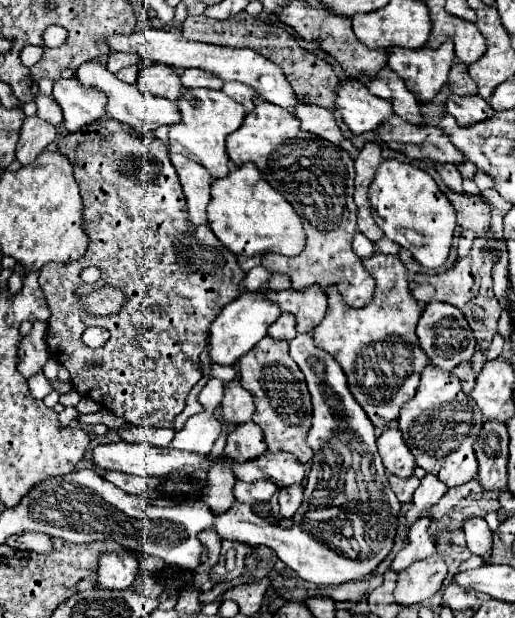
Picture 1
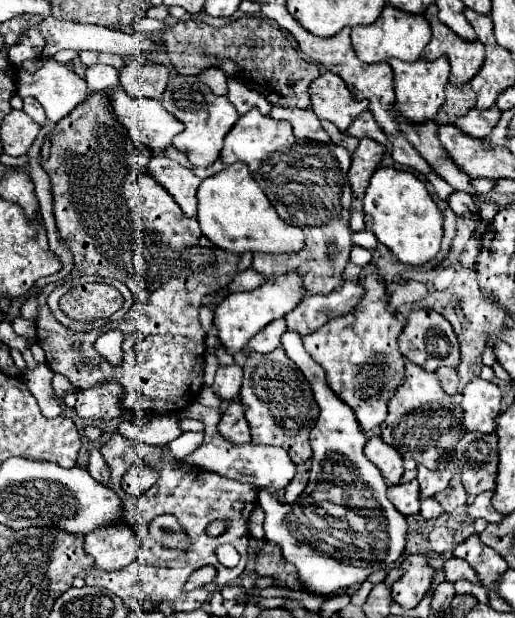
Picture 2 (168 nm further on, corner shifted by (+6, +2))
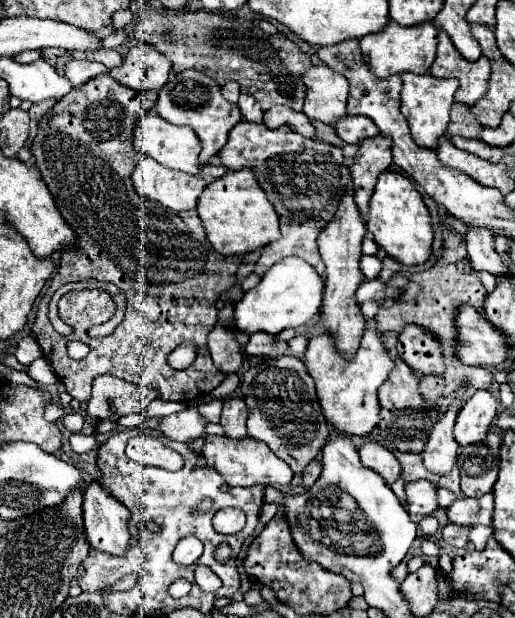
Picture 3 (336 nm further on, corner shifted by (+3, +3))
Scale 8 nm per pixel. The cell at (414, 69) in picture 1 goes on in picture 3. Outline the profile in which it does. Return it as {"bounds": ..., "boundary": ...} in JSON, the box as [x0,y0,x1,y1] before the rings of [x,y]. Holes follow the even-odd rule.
{"bounds":[401,72,459,148],"boundary":[[[403,72],[401,80],[403,80],[401,112],[409,122],[411,136],[415,138],[415,142],[421,142],[421,146],[435,148],[437,138],[443,136],[447,130],[449,110],[451,110],[459,80],[457,78],[435,78],[431,74],[413,74],[413,72]]]}

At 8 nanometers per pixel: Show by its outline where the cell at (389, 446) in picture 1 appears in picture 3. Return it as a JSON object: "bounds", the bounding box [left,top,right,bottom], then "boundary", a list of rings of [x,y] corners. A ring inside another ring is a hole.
{"bounds":[359,442,401,484],"boundary":[[[367,442],[359,450],[359,456],[361,456],[363,466],[375,470],[389,484],[393,484],[401,476],[401,464],[399,464],[399,460],[395,458],[395,454],[391,450],[387,450],[379,442]]]}

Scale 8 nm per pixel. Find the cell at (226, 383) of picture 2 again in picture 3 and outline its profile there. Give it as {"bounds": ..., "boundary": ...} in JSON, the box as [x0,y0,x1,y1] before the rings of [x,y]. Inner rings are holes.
{"bounds":[209,322,243,376],"boundary":[[[217,322],[211,338],[209,338],[209,352],[215,366],[227,376],[241,370],[243,354],[239,344],[235,342],[233,334],[223,328],[223,322]]]}

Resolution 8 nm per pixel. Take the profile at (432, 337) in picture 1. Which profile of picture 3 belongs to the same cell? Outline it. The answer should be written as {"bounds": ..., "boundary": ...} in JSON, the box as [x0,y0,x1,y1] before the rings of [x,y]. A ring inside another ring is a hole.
{"bounds":[397,326,445,374],"boundary":[[[405,326],[405,330],[399,334],[397,352],[419,374],[445,372],[441,342],[433,336],[433,332],[423,326]]]}

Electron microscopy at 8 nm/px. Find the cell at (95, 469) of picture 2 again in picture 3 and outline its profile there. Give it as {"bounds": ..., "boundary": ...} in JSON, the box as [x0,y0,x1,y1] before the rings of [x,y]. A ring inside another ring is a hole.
{"bounds":[69,434,97,454],"boundary":[[[73,434],[73,436],[69,438],[69,442],[71,442],[73,452],[77,452],[77,454],[87,454],[87,452],[91,452],[93,448],[97,448],[95,438],[93,438],[93,436],[85,436],[85,434]]]}

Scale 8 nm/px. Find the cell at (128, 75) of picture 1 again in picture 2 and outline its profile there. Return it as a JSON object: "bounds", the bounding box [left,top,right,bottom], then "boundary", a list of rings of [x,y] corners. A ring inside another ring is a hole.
{"bounds":[86,65,118,91],"boundary":[[[90,65],[86,69],[86,83],[88,83],[88,91],[104,91],[104,89],[112,89],[118,85],[118,69],[110,67],[110,65]]]}

